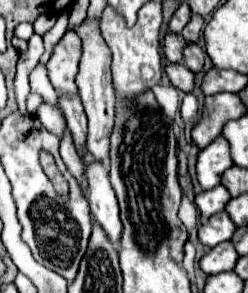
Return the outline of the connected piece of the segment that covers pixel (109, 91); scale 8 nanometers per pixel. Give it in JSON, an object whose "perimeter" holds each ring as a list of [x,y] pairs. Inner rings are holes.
{"perimeter":[[[85,17],[85,21],[77,27],[73,27],[73,31],[81,37],[81,61],[79,61],[79,73],[77,73],[77,89],[79,89],[79,97],[83,101],[85,107],[85,115],[89,119],[87,125],[87,151],[107,163],[109,159],[109,137],[111,137],[111,127],[113,127],[113,113],[115,113],[115,93],[113,93],[113,79],[111,79],[111,53],[107,51],[107,45],[103,43],[101,31],[99,31],[99,19],[89,19]]]}

